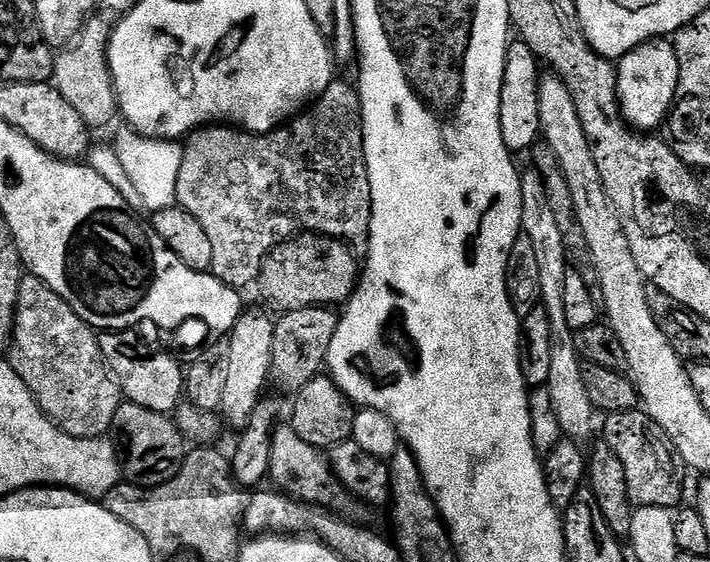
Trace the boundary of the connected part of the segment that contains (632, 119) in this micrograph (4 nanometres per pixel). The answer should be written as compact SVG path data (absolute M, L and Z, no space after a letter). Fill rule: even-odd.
M657 38L647 44L639 44L635 50L620 57L616 74L617 94L624 120L636 130L656 130L654 128L659 124L661 127L676 102L680 67L675 43Z

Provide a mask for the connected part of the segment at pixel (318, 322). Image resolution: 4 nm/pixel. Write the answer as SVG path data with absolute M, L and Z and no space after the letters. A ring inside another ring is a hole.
M331 307L303 308L293 312L285 312L275 321L274 354L272 355L273 385L277 384L284 392L295 394L306 386L315 376L321 375L325 367L330 342L334 342L337 313Z

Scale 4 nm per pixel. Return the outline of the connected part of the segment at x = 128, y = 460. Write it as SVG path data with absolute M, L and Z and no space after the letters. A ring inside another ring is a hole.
M121 402L118 414L114 414L112 432L118 445L122 476L127 483L143 488L162 486L170 482L170 478L174 478L174 474L178 474L184 465L186 437L171 415L146 410L146 406Z

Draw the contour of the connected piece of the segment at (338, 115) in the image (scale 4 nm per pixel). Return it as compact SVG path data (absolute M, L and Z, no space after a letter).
M333 82L323 94L316 97L311 107L299 113L288 123L281 124L272 132L245 132L235 126L197 128L187 137L183 151L181 169L178 173L176 204L190 214L194 214L194 218L198 218L198 222L202 222L214 249L211 275L218 277L229 289L244 288L247 284L255 285L260 279L260 268L272 249L278 244L283 244L285 240L292 239L301 230L308 234L332 236L336 240L343 240L353 250L367 249L370 238L370 222L372 221L372 191L370 190L366 158L364 157L364 119L362 118L360 94L353 85L351 88L348 84Z

